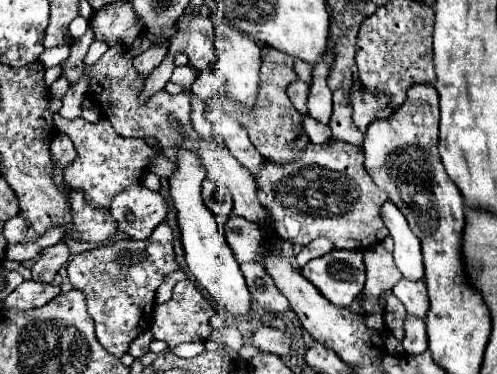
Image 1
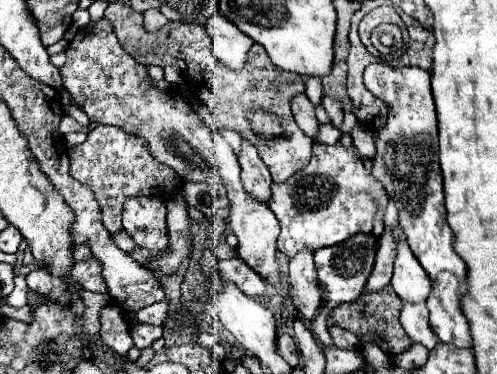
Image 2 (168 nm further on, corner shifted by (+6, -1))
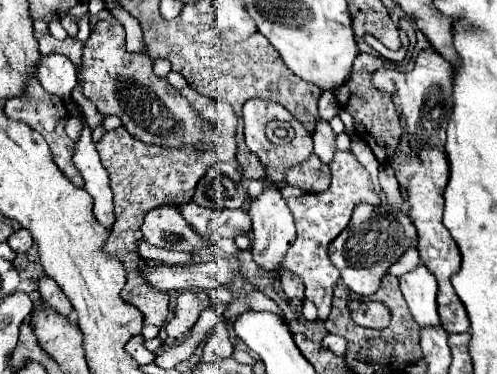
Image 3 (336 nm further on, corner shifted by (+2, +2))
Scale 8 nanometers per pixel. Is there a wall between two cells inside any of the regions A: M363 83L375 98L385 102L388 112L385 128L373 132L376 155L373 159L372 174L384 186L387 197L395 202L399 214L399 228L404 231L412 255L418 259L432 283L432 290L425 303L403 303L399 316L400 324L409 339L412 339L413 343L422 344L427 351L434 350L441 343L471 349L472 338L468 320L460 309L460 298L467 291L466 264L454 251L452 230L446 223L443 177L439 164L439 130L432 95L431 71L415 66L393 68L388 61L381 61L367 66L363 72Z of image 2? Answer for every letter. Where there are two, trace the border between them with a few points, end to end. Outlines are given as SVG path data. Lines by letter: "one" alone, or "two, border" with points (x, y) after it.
A: two, border (425, 303), (428, 310), (429, 325), (441, 342)

